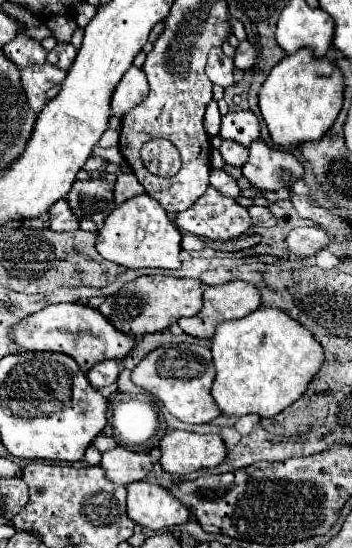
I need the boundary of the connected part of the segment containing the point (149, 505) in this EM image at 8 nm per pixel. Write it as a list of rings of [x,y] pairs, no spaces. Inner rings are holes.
[[[137,481],[127,485],[127,515],[141,527],[159,531],[181,525],[189,511],[161,485]]]

